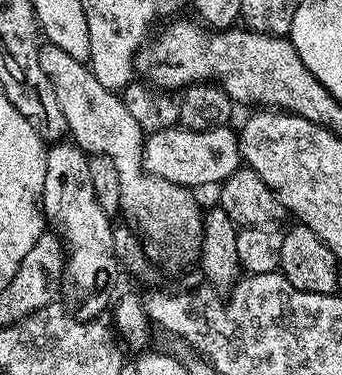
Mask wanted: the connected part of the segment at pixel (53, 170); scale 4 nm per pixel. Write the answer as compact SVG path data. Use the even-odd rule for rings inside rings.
M62 140L48 147L46 158L47 180L43 180L41 210L45 213L46 223L56 231L67 251L59 294L62 299L65 297L64 305L77 317L97 320L105 309L105 313L110 309L115 298L113 281L119 275L119 267L113 247L114 223L110 215L103 212L95 196L95 184L91 184L90 155L76 142Z

